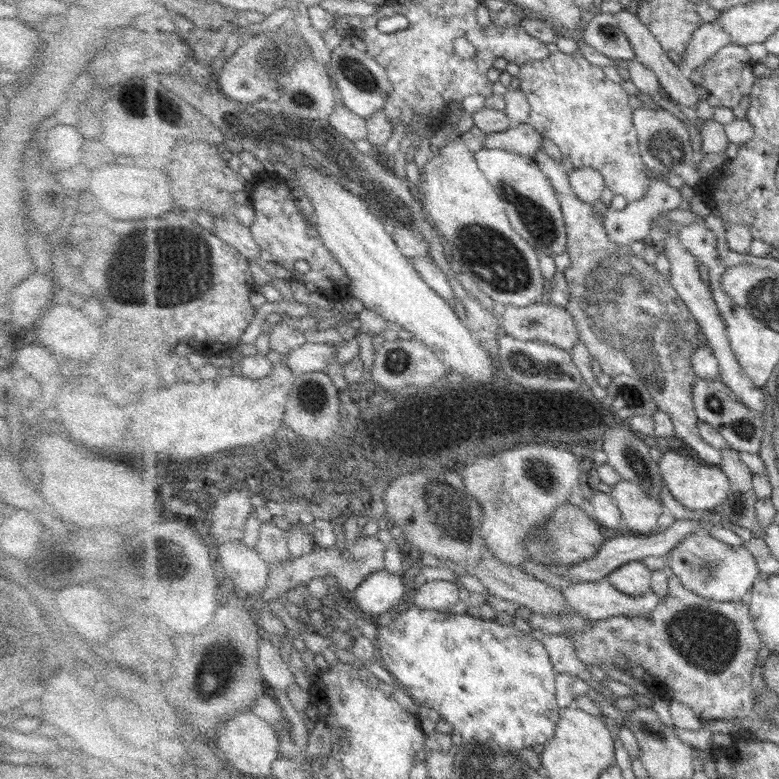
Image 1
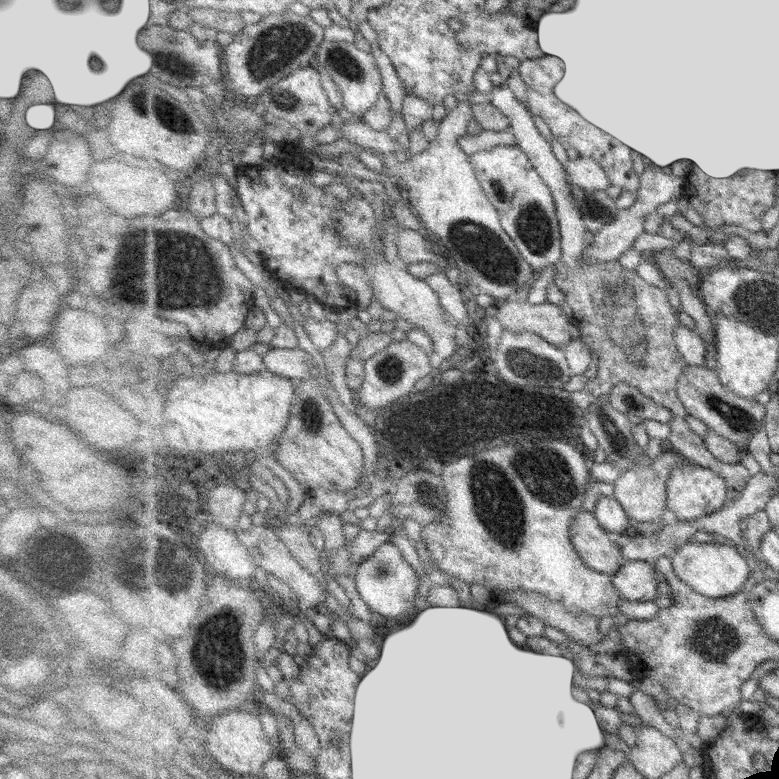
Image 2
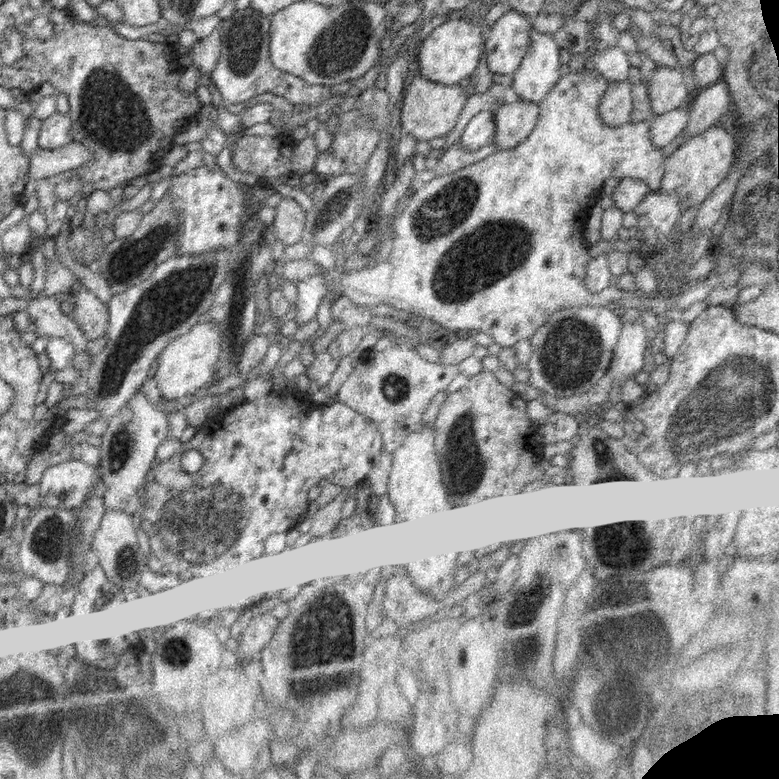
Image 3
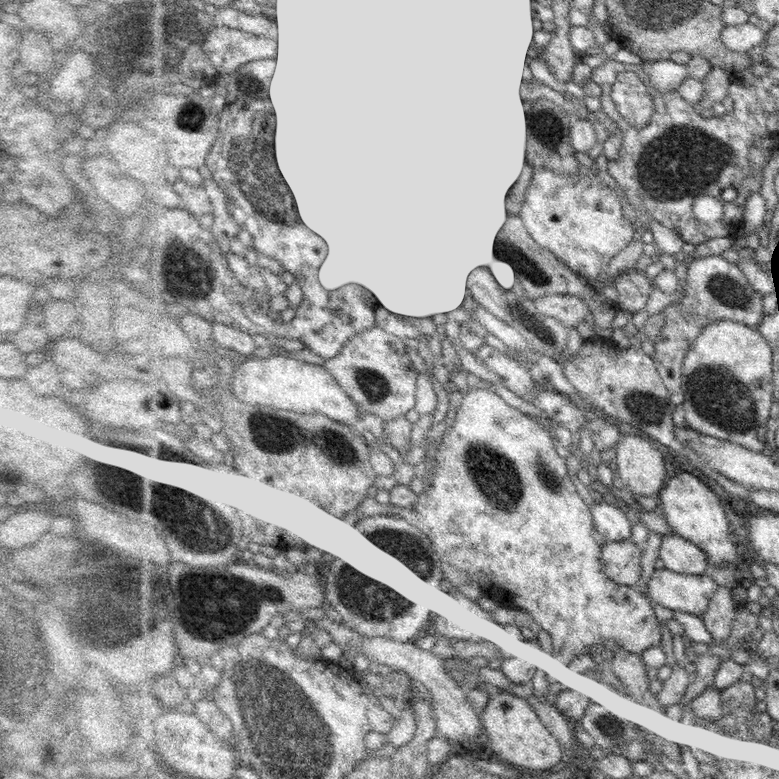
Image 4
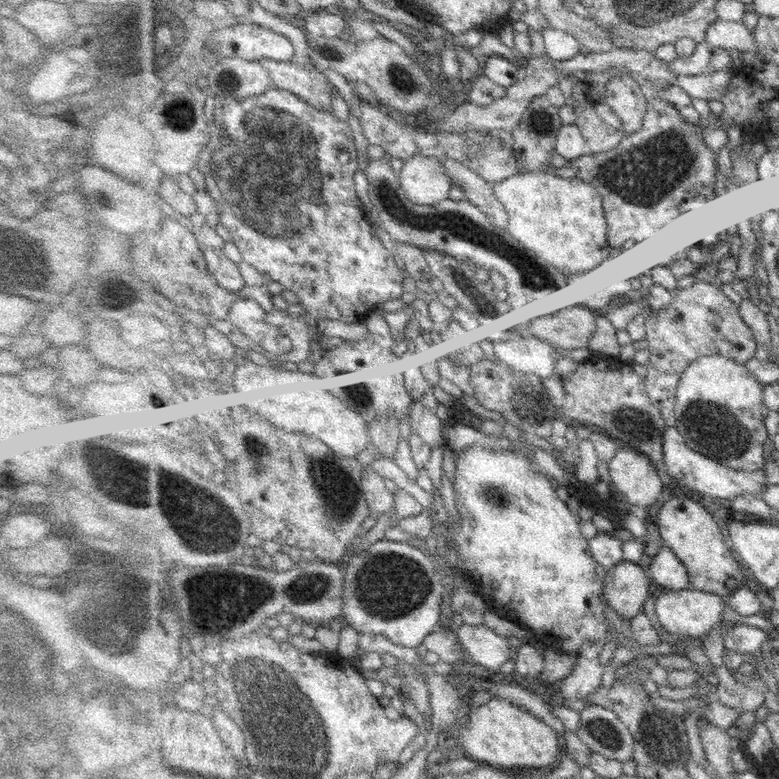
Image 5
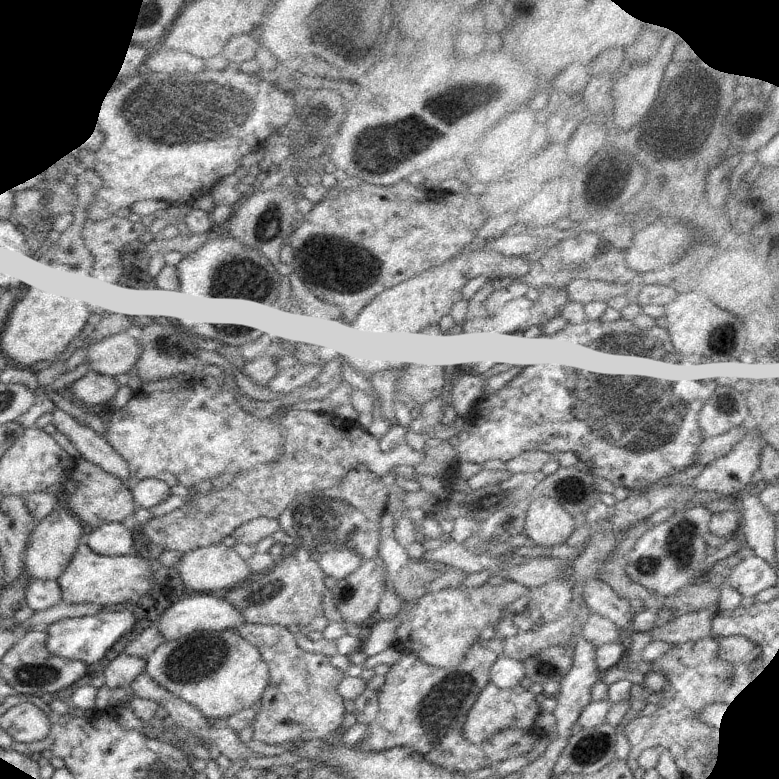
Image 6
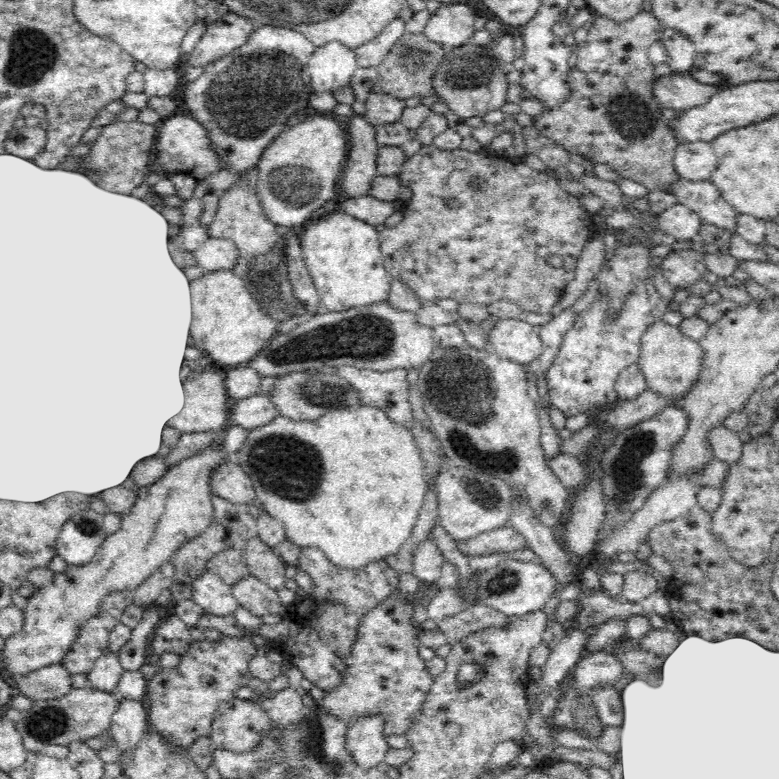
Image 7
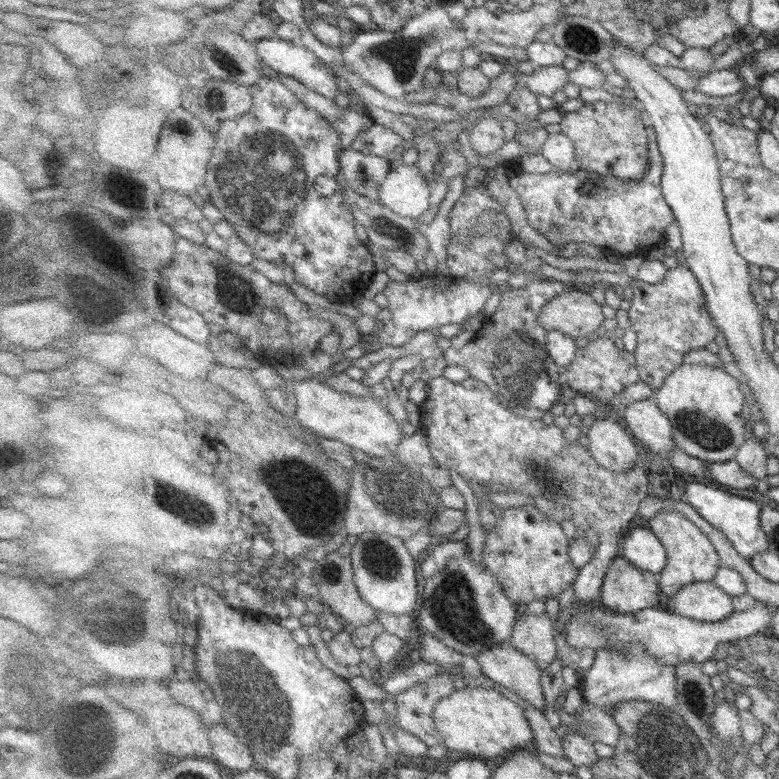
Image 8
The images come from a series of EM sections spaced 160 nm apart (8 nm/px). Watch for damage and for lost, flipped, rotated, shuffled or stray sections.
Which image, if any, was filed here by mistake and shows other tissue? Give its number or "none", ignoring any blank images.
7

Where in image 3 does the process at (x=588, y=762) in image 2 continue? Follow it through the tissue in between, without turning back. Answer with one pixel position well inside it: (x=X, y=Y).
(x=700, y=163)

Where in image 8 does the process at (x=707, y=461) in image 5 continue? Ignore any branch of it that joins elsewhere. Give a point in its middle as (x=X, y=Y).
(x=645, y=421)

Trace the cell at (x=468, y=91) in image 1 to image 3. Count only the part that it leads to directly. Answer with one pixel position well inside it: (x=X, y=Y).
(x=9, y=440)

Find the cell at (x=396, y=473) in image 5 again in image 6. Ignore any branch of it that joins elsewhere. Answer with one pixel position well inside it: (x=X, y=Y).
(x=290, y=377)

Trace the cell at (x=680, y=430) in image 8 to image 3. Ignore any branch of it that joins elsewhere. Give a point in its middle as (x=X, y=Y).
(x=330, y=44)

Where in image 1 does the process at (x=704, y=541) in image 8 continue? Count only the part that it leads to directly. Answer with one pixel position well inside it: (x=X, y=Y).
(x=700, y=487)

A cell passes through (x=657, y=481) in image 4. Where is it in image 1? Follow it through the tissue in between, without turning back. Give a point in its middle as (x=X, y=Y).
(x=641, y=511)

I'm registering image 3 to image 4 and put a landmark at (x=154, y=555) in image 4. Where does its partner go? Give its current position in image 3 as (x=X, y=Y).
(x=587, y=609)

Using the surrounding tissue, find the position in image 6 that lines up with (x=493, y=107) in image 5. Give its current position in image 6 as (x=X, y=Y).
(x=572, y=631)

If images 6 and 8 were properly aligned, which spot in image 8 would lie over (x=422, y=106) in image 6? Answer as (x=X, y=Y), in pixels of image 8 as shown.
(x=143, y=500)

